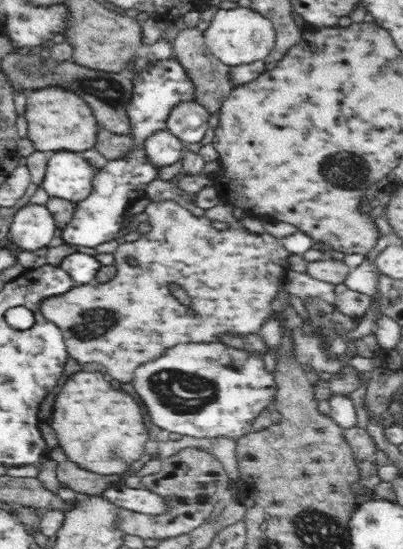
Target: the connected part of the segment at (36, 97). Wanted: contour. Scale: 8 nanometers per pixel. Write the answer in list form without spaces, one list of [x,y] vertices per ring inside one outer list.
[[[49,86],[26,94],[24,116],[27,120],[28,139],[40,152],[83,152],[96,144],[99,129],[96,117],[88,102],[80,95],[63,91],[60,86]]]

